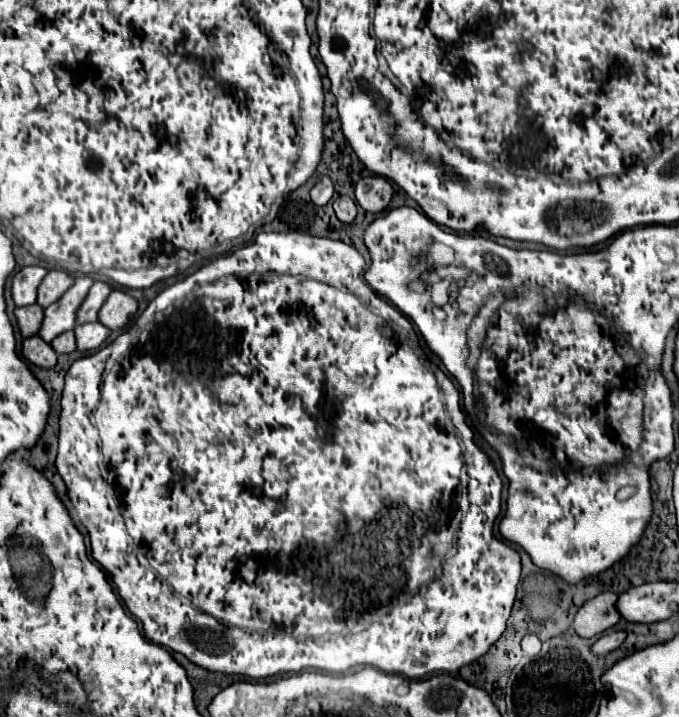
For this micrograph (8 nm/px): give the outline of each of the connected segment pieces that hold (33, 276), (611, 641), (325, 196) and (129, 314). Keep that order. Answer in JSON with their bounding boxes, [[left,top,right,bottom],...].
[[12,265,48,307],[592,631,626,655],[310,177,334,207],[98,291,138,331]]

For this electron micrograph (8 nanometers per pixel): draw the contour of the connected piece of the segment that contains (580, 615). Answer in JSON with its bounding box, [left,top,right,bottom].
[574,593,620,637]

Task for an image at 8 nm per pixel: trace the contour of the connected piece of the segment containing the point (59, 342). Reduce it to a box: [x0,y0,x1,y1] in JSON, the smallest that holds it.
[52,331,76,353]

